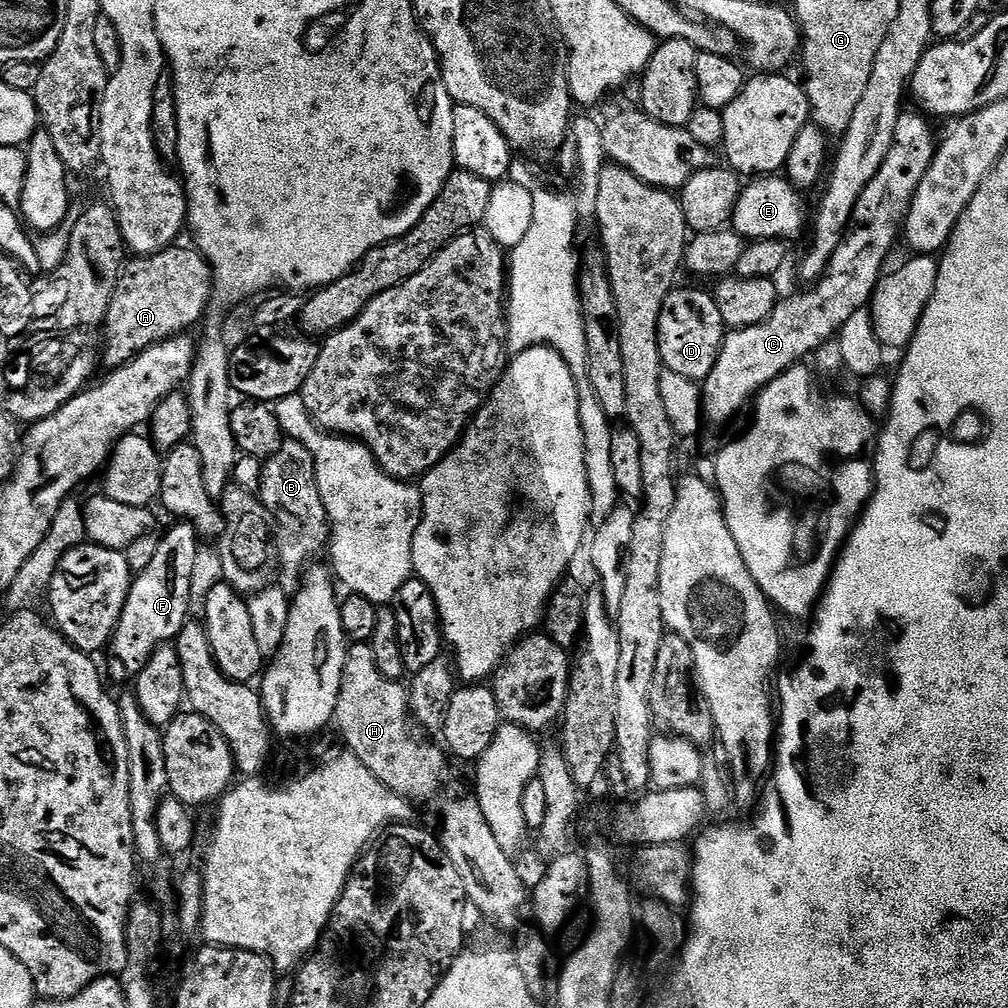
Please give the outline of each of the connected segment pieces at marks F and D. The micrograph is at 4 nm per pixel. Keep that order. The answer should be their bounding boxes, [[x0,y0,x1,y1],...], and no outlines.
[[110,523,198,674],[658,287,726,382]]

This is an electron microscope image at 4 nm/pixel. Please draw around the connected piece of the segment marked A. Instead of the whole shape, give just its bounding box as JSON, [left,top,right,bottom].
[102,246,214,369]

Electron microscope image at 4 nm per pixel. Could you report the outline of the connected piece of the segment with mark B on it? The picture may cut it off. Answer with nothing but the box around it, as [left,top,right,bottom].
[258,440,330,594]

